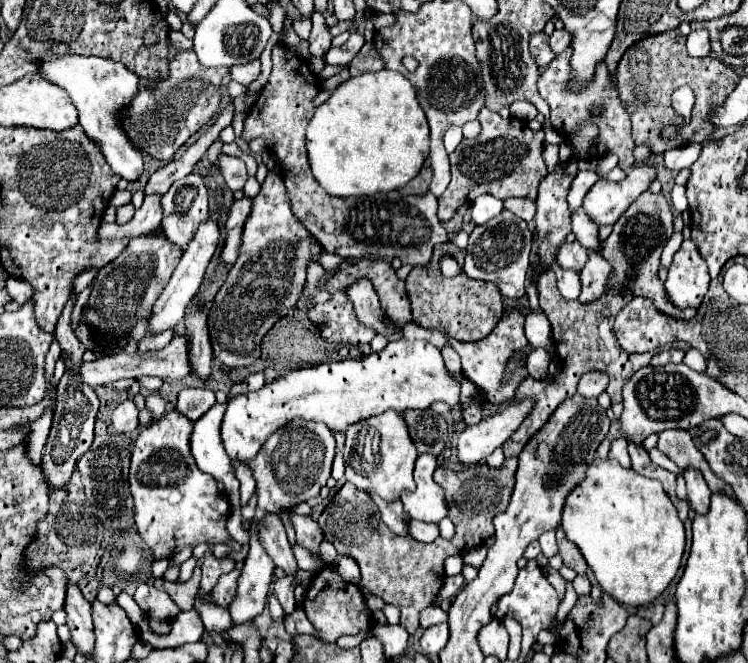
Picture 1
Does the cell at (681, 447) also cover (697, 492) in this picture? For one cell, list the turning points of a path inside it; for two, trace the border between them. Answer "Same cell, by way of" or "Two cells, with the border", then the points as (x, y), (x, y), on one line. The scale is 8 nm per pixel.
Two cells, with the border (684, 471), (687, 471), (687, 468), (697, 468), (697, 470), (700, 470), (701, 476), (704, 476), (705, 482), (713, 494)

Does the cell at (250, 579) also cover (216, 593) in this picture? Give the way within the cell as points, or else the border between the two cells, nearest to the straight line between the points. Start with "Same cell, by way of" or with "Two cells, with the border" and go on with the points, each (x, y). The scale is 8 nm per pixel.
Two cells, with the border (227, 609), (236, 598), (236, 593), (238, 590), (238, 579), (242, 574), (242, 570)

